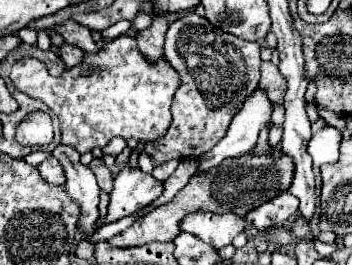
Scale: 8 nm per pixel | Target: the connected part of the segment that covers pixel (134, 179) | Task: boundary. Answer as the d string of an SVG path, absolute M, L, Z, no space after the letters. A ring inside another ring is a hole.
M126 166L114 180L114 188L110 194L108 214L98 220L98 228L110 222L116 222L124 216L136 214L140 208L156 200L164 190L164 184L154 180L150 174L144 174L140 168Z

